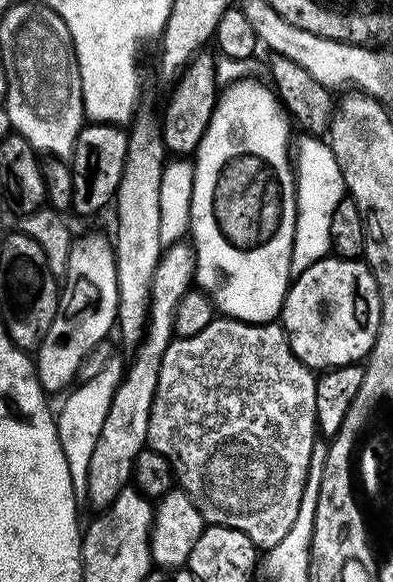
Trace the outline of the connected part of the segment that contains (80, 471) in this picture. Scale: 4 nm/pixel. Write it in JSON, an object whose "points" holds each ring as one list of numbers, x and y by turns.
{"points":[[110,364,104,367,90,382,74,387,68,393,69,398,64,402,56,415,57,433,63,454,71,471,72,490,79,500,86,497,87,472,90,470,92,451,99,438,99,431,103,428,107,411,110,410,111,400,115,390,121,382,122,367]]}

